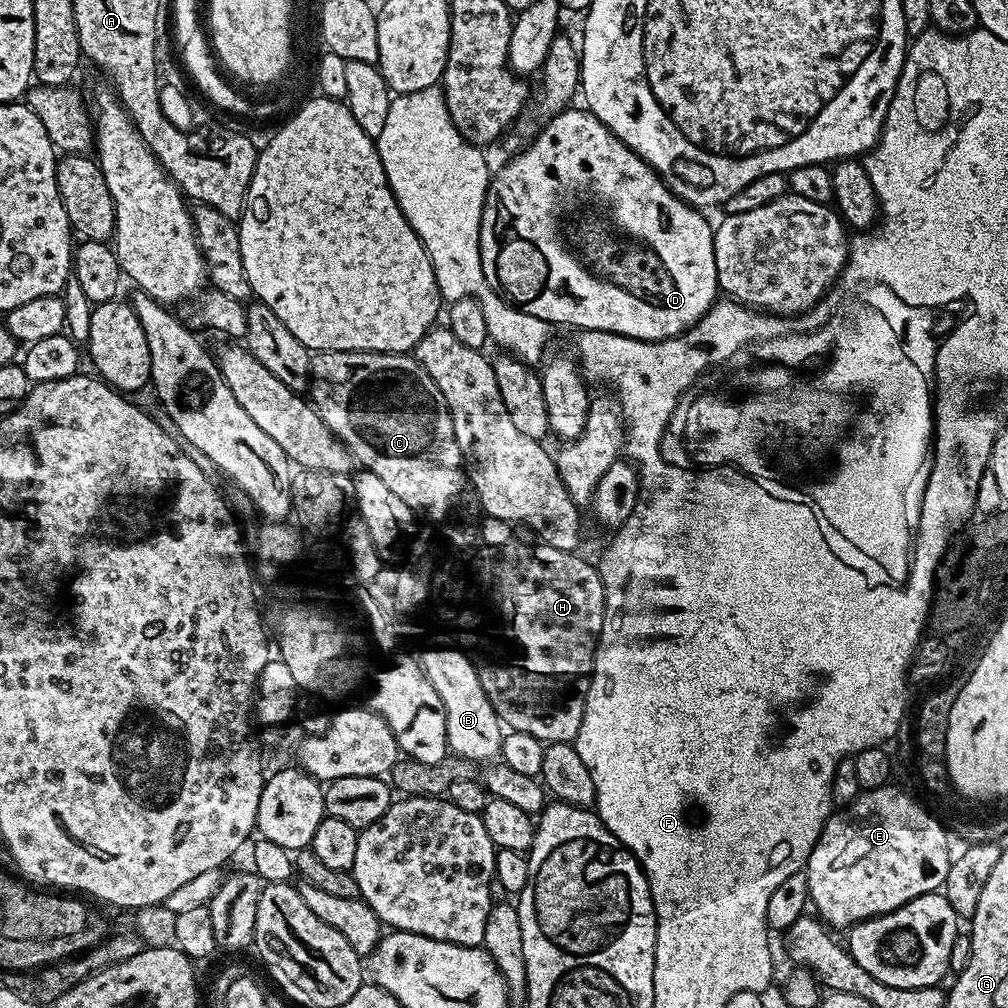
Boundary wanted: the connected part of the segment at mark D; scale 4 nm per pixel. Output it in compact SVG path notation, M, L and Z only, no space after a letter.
M569 106L563 112L557 114L553 120L549 121L547 125L541 130L538 135L532 140L527 148L521 148L519 152L515 153L508 161L501 166L500 169L495 169L494 175L488 182L488 193L484 199L484 209L482 210L482 218L480 219L480 257L482 258L482 270L484 271L484 281L489 284L491 288L496 289L513 308L517 308L520 312L526 314L534 314L534 318L542 318L550 326L556 324L569 324L575 330L583 330L586 332L613 332L619 336L629 336L635 340L669 340L671 336L677 336L692 328L704 315L712 309L713 304L718 299L718 285L716 282L716 263L714 262L714 242L712 237L714 235L713 225L708 225L708 220L703 211L697 210L690 204L684 203L683 200L677 198L672 193L671 188L660 179L660 175L650 167L638 154L634 154L634 150L630 150L626 145L618 139L613 132L607 128L606 125L600 121L597 116L592 115L587 110L579 112L576 106Z

